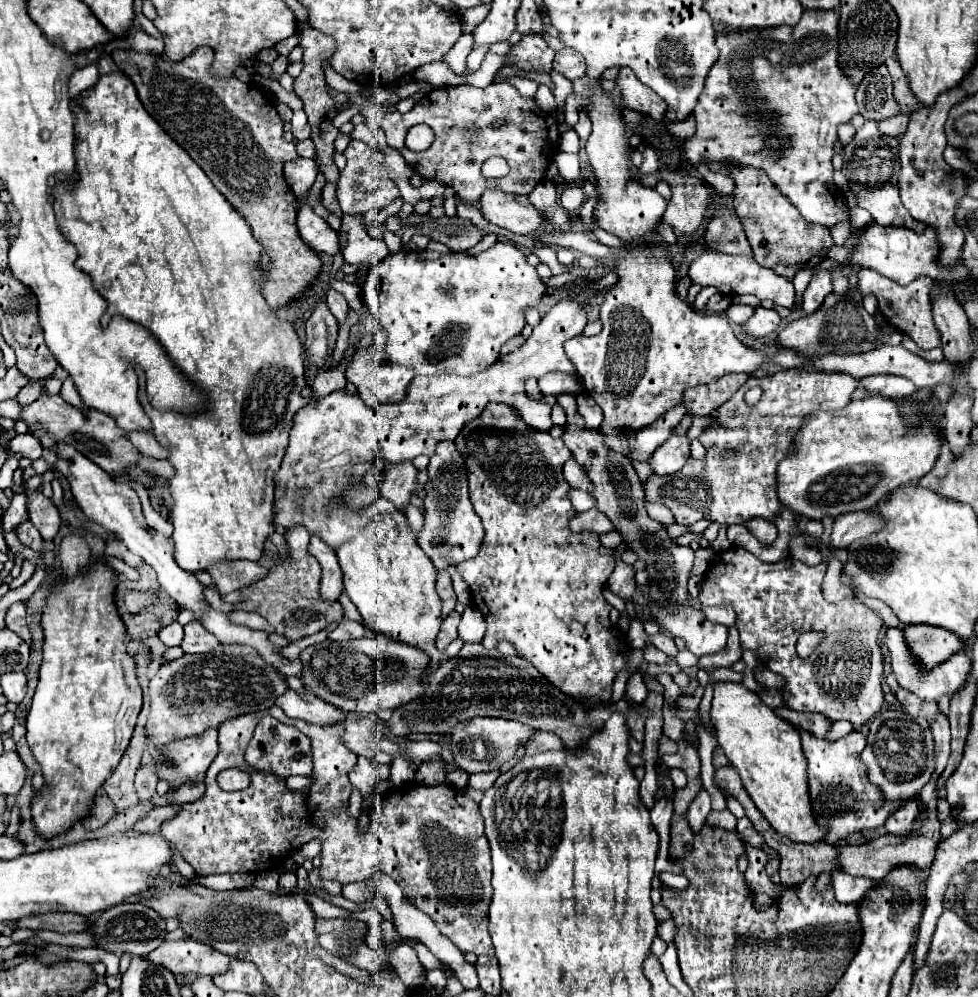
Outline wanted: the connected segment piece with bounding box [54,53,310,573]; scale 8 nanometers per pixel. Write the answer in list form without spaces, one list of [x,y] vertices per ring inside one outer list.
[[[110,55],[100,57],[98,61],[98,71],[100,79],[94,87],[88,91],[80,93],[80,97],[74,99],[74,113],[76,113],[76,169],[80,173],[80,179],[74,183],[72,189],[68,185],[58,185],[54,191],[54,213],[56,221],[60,227],[60,233],[68,243],[72,243],[78,251],[76,267],[88,273],[94,279],[94,285],[98,293],[108,301],[108,311],[102,317],[102,327],[110,323],[112,317],[120,315],[128,321],[134,321],[148,329],[156,341],[166,349],[166,355],[170,361],[176,365],[176,369],[194,385],[202,391],[206,407],[198,413],[178,413],[178,411],[158,411],[148,407],[146,415],[152,421],[152,433],[156,441],[168,451],[168,461],[174,467],[174,475],[168,479],[170,485],[170,497],[172,497],[172,507],[170,507],[170,521],[174,525],[172,541],[174,541],[174,559],[184,571],[204,571],[212,561],[222,561],[222,559],[250,559],[258,561],[262,555],[264,541],[270,533],[274,533],[272,527],[272,501],[274,501],[274,473],[278,471],[284,451],[288,447],[288,431],[292,427],[294,413],[302,409],[310,397],[302,395],[302,389],[306,387],[306,377],[304,377],[304,357],[302,357],[302,347],[300,339],[292,327],[292,323],[280,319],[276,311],[270,309],[266,299],[260,295],[254,275],[260,273],[258,261],[264,253],[260,243],[254,239],[250,225],[246,219],[242,219],[242,213],[238,213],[228,199],[210,183],[206,173],[192,161],[192,157],[174,143],[166,131],[144,111],[136,89],[132,81],[118,69],[118,65],[112,61]]]

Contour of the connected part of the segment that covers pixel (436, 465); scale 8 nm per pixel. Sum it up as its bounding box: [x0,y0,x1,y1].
[418,441,484,569]

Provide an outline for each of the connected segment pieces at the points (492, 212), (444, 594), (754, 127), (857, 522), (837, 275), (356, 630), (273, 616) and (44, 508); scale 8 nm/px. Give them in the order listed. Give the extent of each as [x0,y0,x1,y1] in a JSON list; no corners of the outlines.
[[478,191,544,235],[438,571,456,615],[682,11,858,227],[830,511,882,549],[832,269,848,295],[330,621,366,641],[234,527,344,643],[26,489,62,541]]

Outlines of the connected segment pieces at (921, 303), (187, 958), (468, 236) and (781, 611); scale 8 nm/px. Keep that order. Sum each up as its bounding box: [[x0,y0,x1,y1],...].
[[858,269,940,349],[146,937,230,975],[404,213,486,251],[698,547,884,729]]

